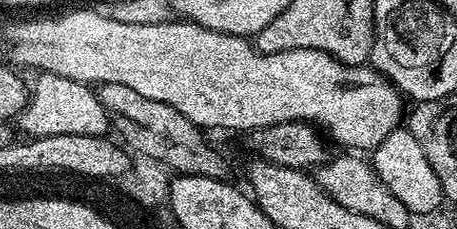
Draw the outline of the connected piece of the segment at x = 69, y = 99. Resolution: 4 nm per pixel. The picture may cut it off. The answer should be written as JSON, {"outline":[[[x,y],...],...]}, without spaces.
{"outline":[[[51,72],[41,73],[37,78],[39,80],[32,84],[25,108],[16,120],[17,127],[22,127],[27,137],[58,134],[105,137],[111,131],[110,118],[100,106],[98,93],[91,85]]]}

